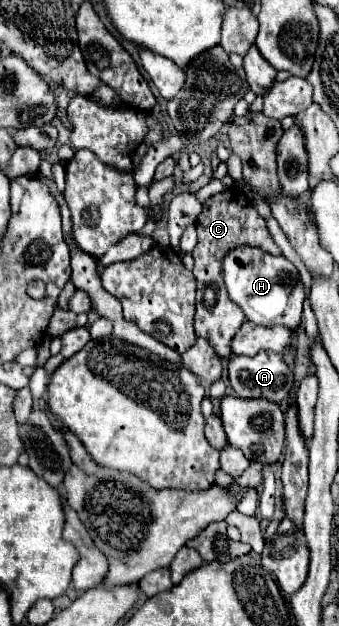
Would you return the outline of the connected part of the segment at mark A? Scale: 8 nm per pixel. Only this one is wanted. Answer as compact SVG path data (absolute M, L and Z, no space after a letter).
M260 352L252 358L232 356L228 364L230 386L240 398L266 398L280 402L292 388L292 372L276 352Z

